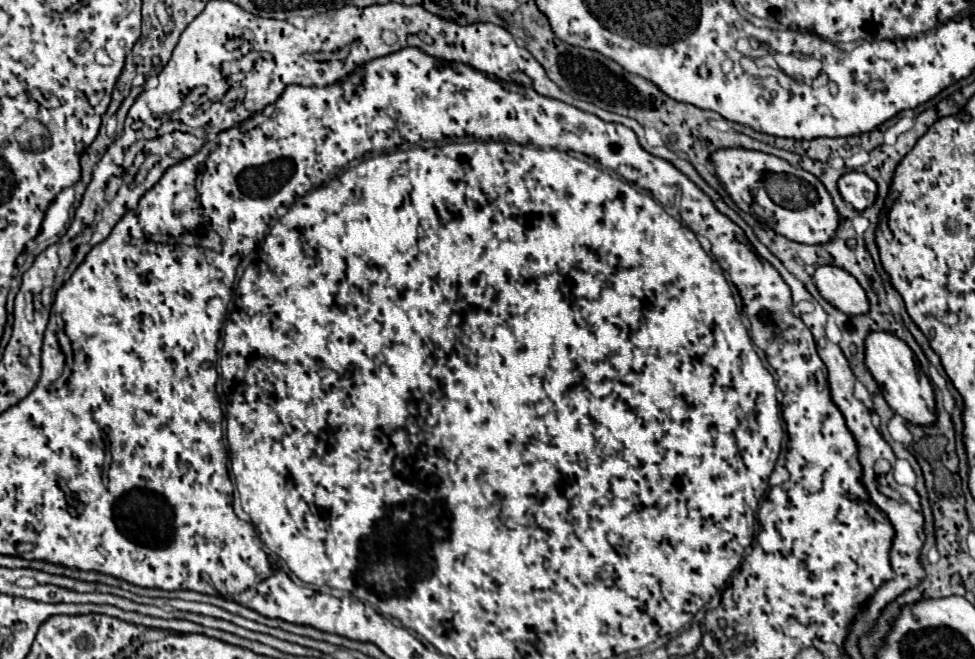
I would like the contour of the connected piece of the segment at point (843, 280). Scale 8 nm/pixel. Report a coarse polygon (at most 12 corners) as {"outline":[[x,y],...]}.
{"outline":[[820,266],[824,300],[848,316],[868,314],[864,288],[842,268]]}

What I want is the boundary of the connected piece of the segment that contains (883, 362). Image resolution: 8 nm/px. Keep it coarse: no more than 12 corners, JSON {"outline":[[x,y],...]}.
{"outline":[[870,332],[866,366],[906,422],[934,426],[934,388],[894,334]]}

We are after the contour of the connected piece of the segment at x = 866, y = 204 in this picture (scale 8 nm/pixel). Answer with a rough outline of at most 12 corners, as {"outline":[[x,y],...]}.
{"outline":[[846,172],[840,194],[858,212],[870,208],[878,186],[864,172]]}

